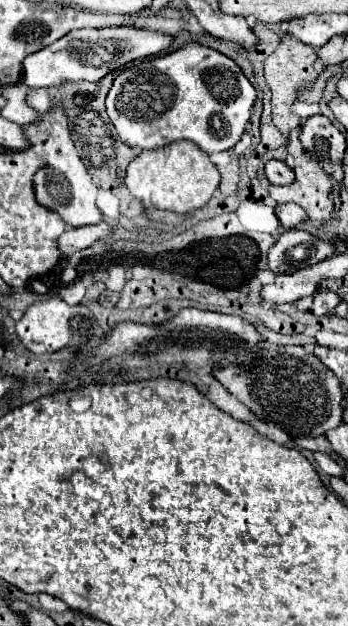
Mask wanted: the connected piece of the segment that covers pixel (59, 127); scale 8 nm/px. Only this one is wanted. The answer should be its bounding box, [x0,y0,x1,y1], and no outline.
[23,109,103,227]

